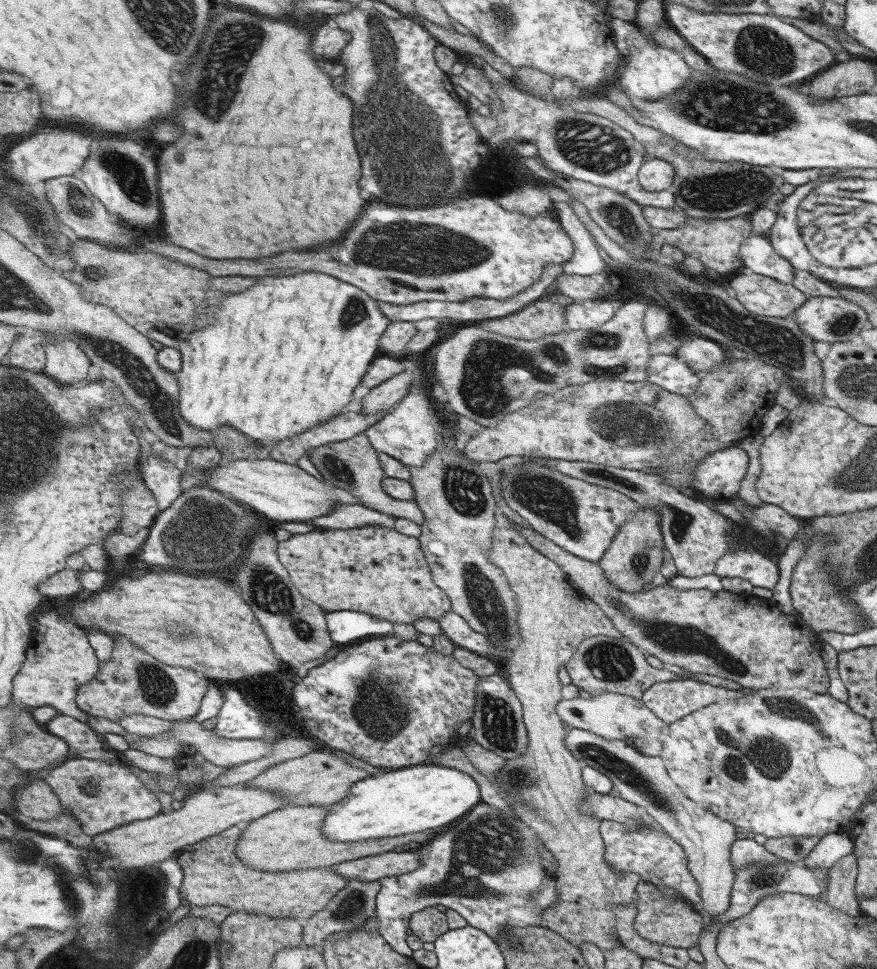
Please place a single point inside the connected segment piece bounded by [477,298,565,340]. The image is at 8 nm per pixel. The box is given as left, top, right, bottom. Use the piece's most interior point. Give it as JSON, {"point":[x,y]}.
{"point":[540,318]}

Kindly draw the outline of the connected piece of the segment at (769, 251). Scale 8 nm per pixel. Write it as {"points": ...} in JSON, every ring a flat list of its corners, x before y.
{"points":[[751,232,739,248,739,258,743,272,761,274,783,284,793,282,793,266,771,248,767,236,757,236]]}

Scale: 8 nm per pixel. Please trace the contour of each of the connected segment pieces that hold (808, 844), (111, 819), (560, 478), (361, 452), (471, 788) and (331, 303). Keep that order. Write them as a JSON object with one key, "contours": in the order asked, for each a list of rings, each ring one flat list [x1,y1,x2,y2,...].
{"contours":[[[813,834,807,836,807,838,801,838,801,836,781,836,781,838,767,838,763,848,771,854,775,854,777,858,781,860,787,860,787,862,803,862,809,852,821,842,821,838,815,838]],[[71,758,47,772,45,780,49,786,61,790,63,806,73,812,73,816,81,822,83,832,91,838,127,824,151,820,163,812,163,804,157,794,139,780,129,764,113,764,97,758]],[[523,456,521,462,505,464,499,472,497,482,503,502,543,538,587,562,597,564,603,560,603,552,607,552,619,526,639,510,639,504,625,494,571,478,555,470,551,464,539,462,539,458]],[[359,432,355,438,349,438,349,440,343,440,343,442,331,442,331,444,325,444,325,446,311,448,307,452,307,456,309,456,311,464,321,472,321,476,325,478,325,482,329,482,335,488,347,490,353,498,357,498,361,502,361,506,371,508,375,512,381,512,385,516,393,516,395,520,403,518,403,520,415,522,417,526,425,524,425,514,423,514,423,510,413,500,407,500,407,502,405,500,395,500,395,498,391,498,383,490,381,480,385,478,385,472,381,468,377,450,371,446,371,442,367,440,365,434]],[[415,764,385,770,385,774,371,774,365,780,359,780,351,790,351,796,331,808,325,822,325,834,331,840,351,842,429,832,471,812,471,806,479,802,479,792,481,788,477,788,477,780,457,768]],[[305,272,305,274,295,274,295,276,267,276,261,278,255,286,247,288,245,292,237,292,237,294,225,294,225,300,221,300,219,308,211,308,207,310,211,314,211,320,207,326,193,330,191,336,187,338,179,338,179,350,183,354,183,370,177,372,179,384,181,384,181,414,183,418,187,418,191,424,203,428,203,432,207,434,207,430,215,430,221,424,231,424,235,428,239,428,241,432,245,432,247,438,253,440,261,440,265,444,277,444,279,440,291,438,295,434,307,432,309,428,331,420,333,416,345,414,345,408,349,406,349,402,353,402,353,390,359,386,361,376,365,376,367,366,373,362,373,358,377,356,377,338,383,336,383,332,389,326,389,320,383,316,381,306,377,304,375,298,367,296,367,292,363,292,359,286,349,284,337,276,329,276,329,274,321,274,321,272]]]}

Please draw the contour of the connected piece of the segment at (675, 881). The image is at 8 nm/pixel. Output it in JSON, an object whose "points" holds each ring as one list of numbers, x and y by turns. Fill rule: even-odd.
{"points":[[603,820,599,824,599,836,603,838,605,844,605,860,609,866,621,872,635,872,641,876,641,882,649,884,663,884,669,888,675,888,693,908,701,908,701,898,699,898,699,884,687,870,687,854,683,848,671,840,667,834,663,834,657,826,651,828,641,828,637,832,625,832,621,824]]}

